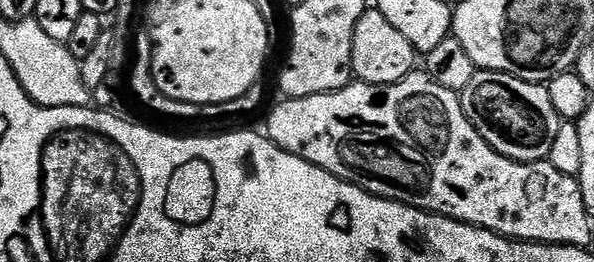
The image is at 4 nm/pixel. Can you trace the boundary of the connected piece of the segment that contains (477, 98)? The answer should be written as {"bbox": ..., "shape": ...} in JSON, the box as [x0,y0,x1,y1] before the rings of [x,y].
{"bbox":[461,69,561,161],"shape":[[[488,69],[477,71],[461,94],[463,110],[475,130],[501,155],[514,161],[542,161],[557,139],[561,118],[553,111],[546,84],[517,79]]]}

